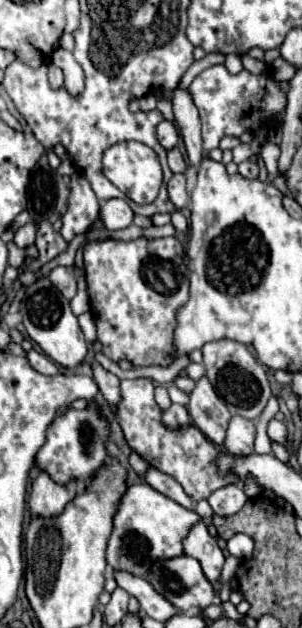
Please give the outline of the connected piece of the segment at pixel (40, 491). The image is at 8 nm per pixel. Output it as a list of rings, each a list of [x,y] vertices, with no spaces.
[[[41,472],[29,494],[29,512],[31,516],[59,516],[75,496],[77,484],[73,480],[67,486],[59,486]]]

